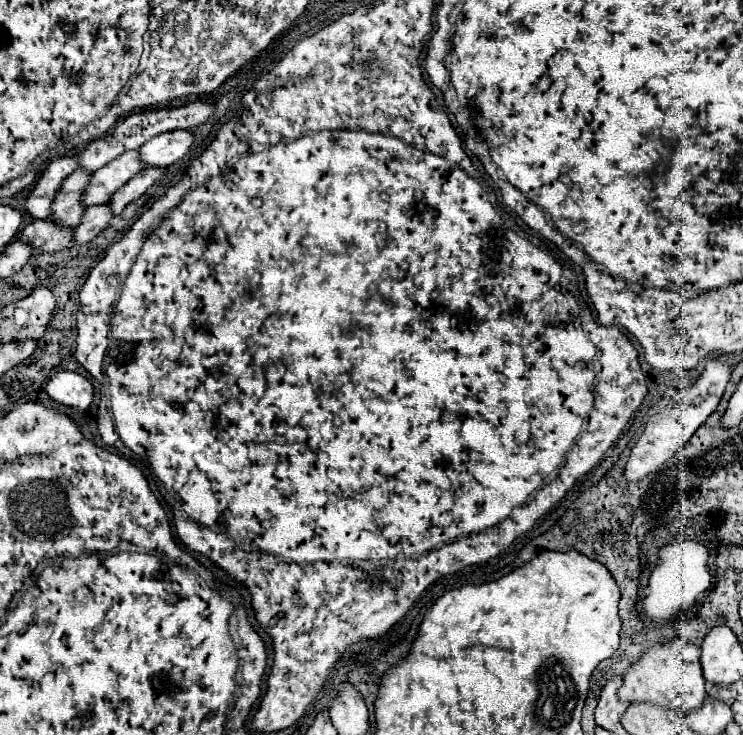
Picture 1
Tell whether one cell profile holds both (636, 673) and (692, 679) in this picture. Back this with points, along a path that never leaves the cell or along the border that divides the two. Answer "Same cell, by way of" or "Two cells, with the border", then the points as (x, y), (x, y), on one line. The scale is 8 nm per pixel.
Same cell, by way of (664, 679)

